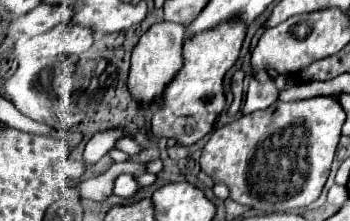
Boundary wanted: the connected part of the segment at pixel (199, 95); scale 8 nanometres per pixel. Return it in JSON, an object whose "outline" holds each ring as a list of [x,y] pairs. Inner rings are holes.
{"outline":[[[236,19],[234,23],[222,23],[214,31],[202,31],[202,35],[184,41],[184,67],[166,87],[162,101],[150,107],[154,135],[174,137],[180,145],[194,145],[214,129],[220,113],[226,109],[222,81],[240,55],[246,31],[246,23],[238,23]]]}

